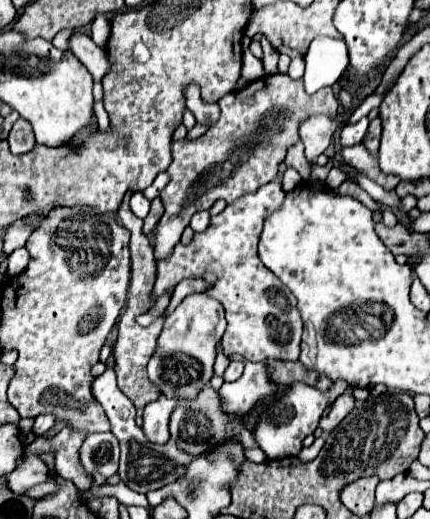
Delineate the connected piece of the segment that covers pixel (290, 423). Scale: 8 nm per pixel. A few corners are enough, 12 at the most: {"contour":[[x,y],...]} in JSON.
{"contour":[[294,383],[262,405],[254,437],[268,459],[298,455],[330,395]]}

